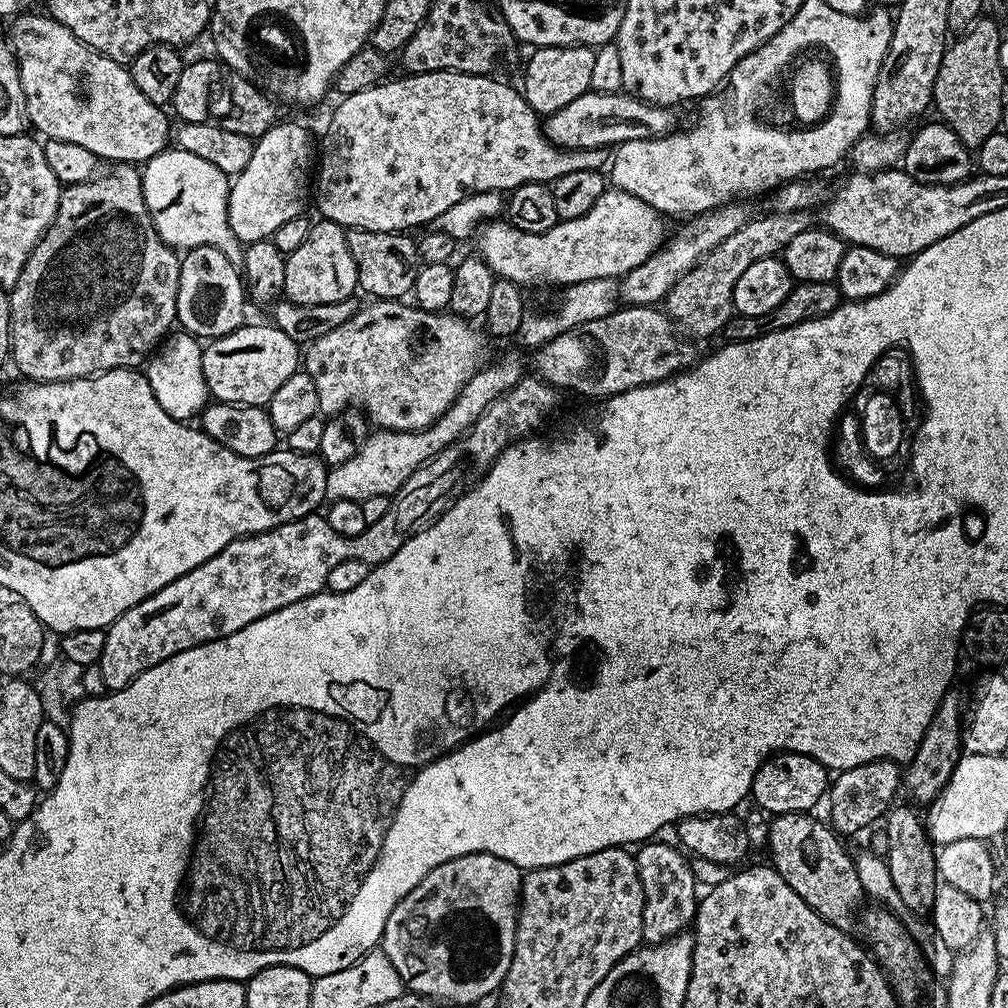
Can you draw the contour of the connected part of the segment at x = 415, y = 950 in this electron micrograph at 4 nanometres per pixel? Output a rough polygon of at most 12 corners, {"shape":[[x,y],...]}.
{"shape":[[430,870],[382,950],[409,992],[476,1004],[514,954],[522,870]]}

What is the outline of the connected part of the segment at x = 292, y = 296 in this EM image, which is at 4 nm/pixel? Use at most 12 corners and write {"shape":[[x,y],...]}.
{"shape":[[320,218],[287,253],[284,296],[329,304],[357,291],[341,224]]}

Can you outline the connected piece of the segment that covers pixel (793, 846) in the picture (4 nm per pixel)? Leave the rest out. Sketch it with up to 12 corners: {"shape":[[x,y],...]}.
{"shape":[[807,812],[772,816],[776,873],[830,926],[857,927],[845,841]]}

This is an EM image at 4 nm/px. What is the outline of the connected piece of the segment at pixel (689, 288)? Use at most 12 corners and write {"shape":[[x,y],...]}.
{"shape":[[775,210],[714,246],[662,308],[685,337],[723,333],[734,285],[810,227]]}

